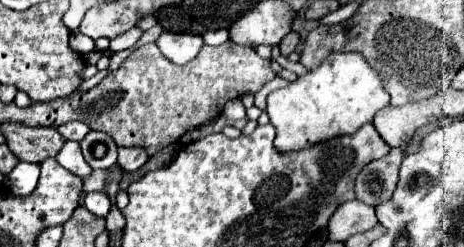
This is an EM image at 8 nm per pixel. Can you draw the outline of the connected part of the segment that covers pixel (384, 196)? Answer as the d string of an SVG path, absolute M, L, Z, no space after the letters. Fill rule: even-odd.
M392 148L386 158L366 164L356 178L356 198L370 206L378 206L380 202L392 198L392 192L398 182L400 162L402 150Z

